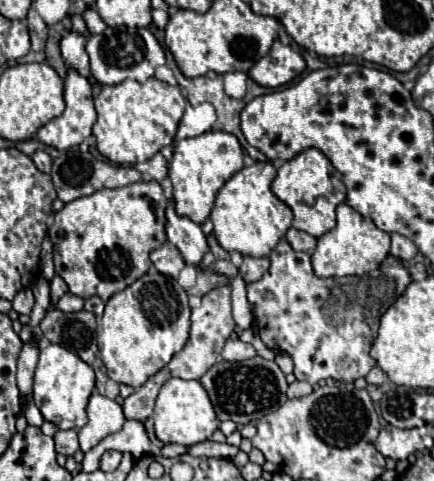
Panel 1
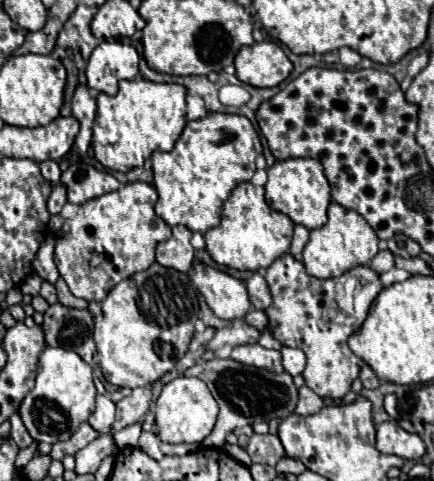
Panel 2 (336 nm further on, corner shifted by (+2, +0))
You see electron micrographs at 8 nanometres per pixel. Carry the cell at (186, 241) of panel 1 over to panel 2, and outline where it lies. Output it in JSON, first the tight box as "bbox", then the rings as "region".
{"bbox":[188,260,252,320],"region":[[[196,260],[188,274],[192,284],[200,290],[206,304],[218,318],[242,320],[244,314],[252,308],[246,286],[234,276],[228,276],[218,268],[210,268],[204,262]]]}

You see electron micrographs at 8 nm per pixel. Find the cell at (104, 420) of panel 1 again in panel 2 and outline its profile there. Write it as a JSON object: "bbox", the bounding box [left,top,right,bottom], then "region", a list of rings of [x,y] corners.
{"bbox":[88,396,116,436],"region":[[[96,396],[96,408],[88,420],[88,424],[98,432],[98,434],[106,434],[112,436],[112,422],[116,420],[116,406],[108,396]]]}

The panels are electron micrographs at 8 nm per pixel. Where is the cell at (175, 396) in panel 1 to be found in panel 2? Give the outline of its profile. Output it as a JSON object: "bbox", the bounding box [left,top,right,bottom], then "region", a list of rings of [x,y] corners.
{"bbox":[156,376,218,444],"region":[[[180,376],[168,384],[164,384],[158,400],[156,400],[156,428],[162,442],[168,444],[184,444],[196,442],[200,444],[214,428],[218,416],[218,404],[212,398],[210,390],[200,378]]]}

